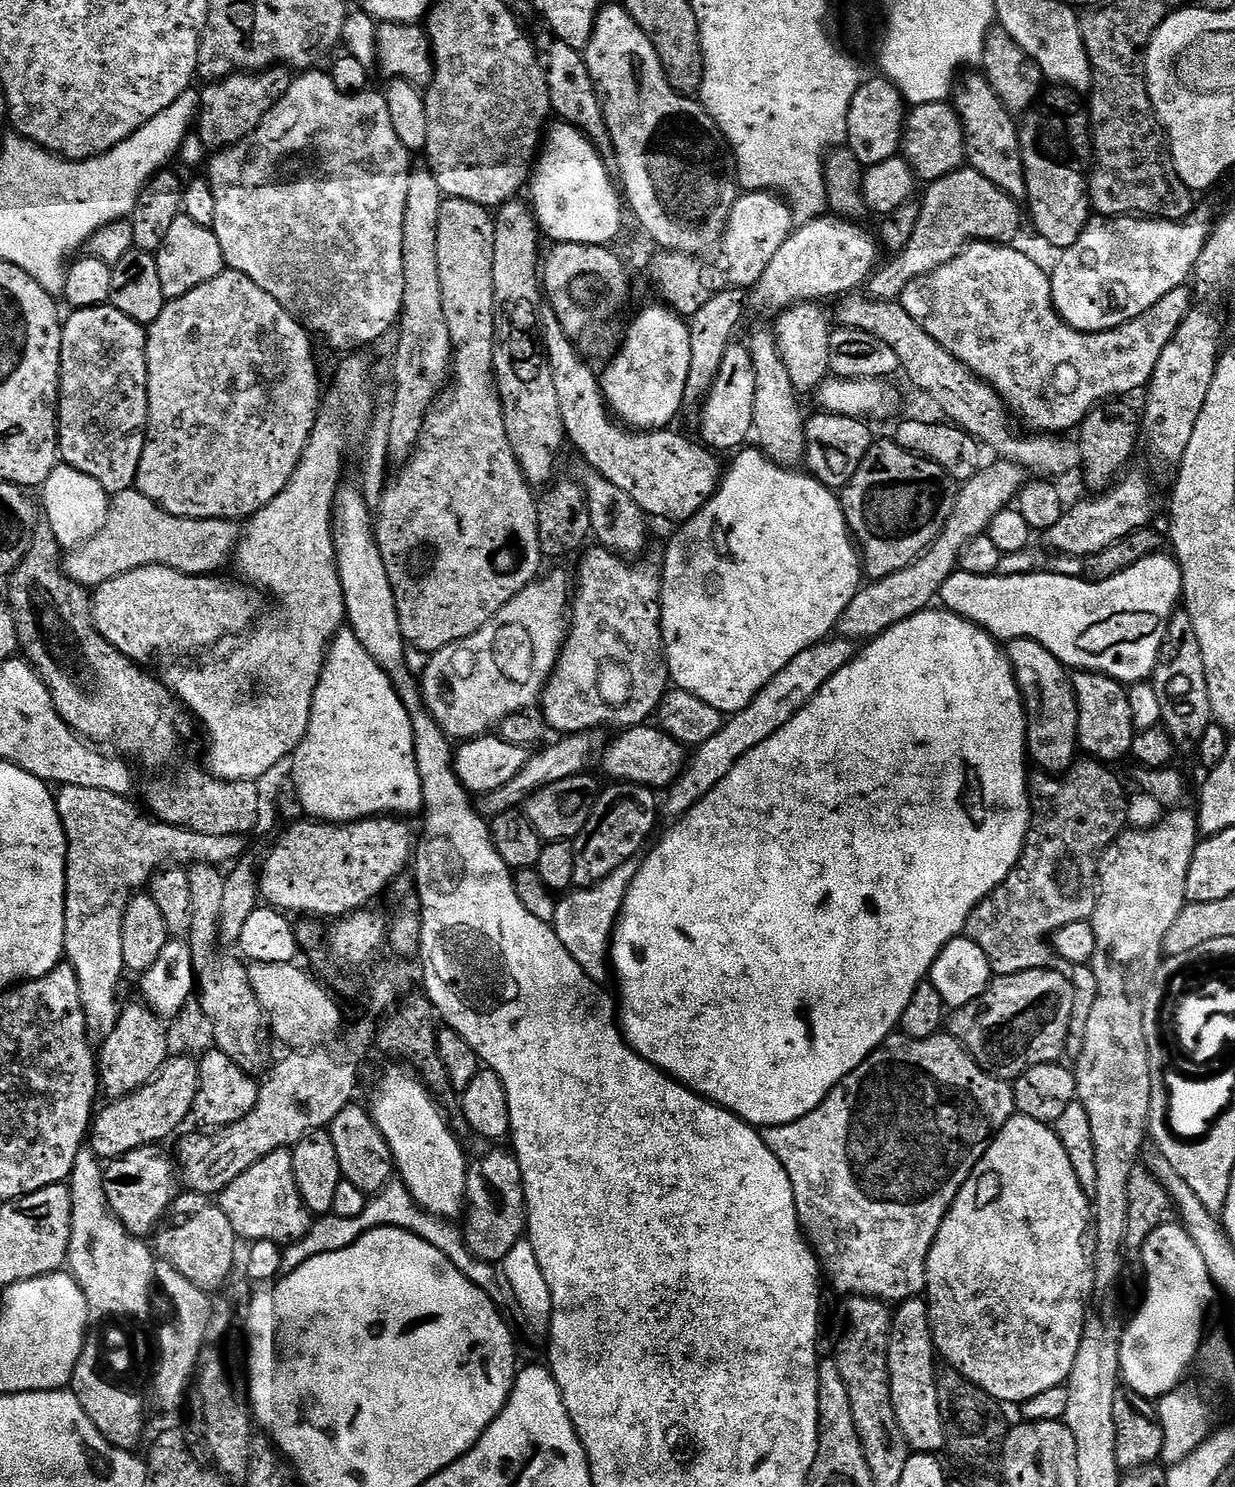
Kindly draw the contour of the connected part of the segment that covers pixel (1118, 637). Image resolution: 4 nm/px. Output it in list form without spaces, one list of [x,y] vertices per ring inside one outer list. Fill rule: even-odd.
[[[1157,554],[1142,558],[1142,562],[1095,582],[1080,576],[1063,576],[1053,570],[1033,570],[1014,574],[1013,577],[983,576],[957,570],[946,578],[946,582],[942,582],[938,600],[944,603],[941,605],[947,611],[978,625],[998,642],[1033,640],[1046,646],[1046,650],[1050,650],[1050,654],[1054,654],[1054,658],[1058,658],[1069,670],[1097,672],[1131,686],[1147,681],[1156,669],[1172,613],[1177,611],[1183,595],[1182,573],[1175,559],[1168,554]]]

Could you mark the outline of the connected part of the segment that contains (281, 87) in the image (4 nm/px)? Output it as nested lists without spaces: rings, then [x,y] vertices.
[[[283,66],[266,68],[263,72],[253,72],[251,74],[237,74],[229,76],[227,80],[217,80],[207,85],[208,89],[200,92],[200,110],[198,113],[198,135],[200,141],[208,150],[219,150],[229,148],[238,142],[242,142],[253,130],[266,118],[266,114],[290,90],[293,73]]]

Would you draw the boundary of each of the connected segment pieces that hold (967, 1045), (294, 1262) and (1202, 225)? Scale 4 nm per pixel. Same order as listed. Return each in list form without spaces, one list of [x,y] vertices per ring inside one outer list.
[[[1052,968],[1026,970],[1009,976],[996,976],[981,996],[947,1017],[946,1032],[978,1062],[983,1072],[999,1080],[1014,1082],[1030,1066],[1055,1064],[1064,1056],[1066,1038],[1074,1014],[1074,986],[1067,975]]]
[[[392,1180],[389,1181],[383,1191],[377,1193],[365,1203],[365,1208],[358,1218],[338,1218],[329,1214],[313,1219],[312,1227],[309,1228],[307,1234],[296,1241],[295,1244],[289,1244],[283,1249],[279,1275],[294,1274],[294,1270],[298,1270],[298,1266],[310,1262],[310,1258],[318,1258],[318,1254],[330,1254],[335,1250],[345,1249],[346,1246],[352,1245],[364,1232],[368,1232],[370,1229],[379,1227],[400,1228],[414,1233],[424,1241],[430,1242],[432,1246],[437,1247],[442,1254],[450,1258],[454,1266],[457,1266],[466,1278],[469,1278],[470,1282],[473,1282],[474,1286],[478,1286],[483,1293],[486,1293],[491,1301],[496,1303],[497,1306],[503,1305],[503,1300],[504,1303],[506,1300],[506,1290],[499,1269],[473,1255],[464,1242],[461,1227],[453,1224],[455,1224],[453,1221],[445,1217],[431,1215],[423,1208],[418,1207],[408,1188],[399,1180]]]
[[[1197,207],[1184,220],[1154,220],[1151,218],[1137,218],[1135,216],[1117,216],[1115,218],[1092,218],[1082,230],[1082,234],[1078,238],[1078,242],[1074,242],[1074,246],[1063,249],[1059,253],[1060,256],[1056,260],[1056,265],[1050,268],[1052,278],[1052,301],[1056,307],[1056,313],[1065,320],[1069,326],[1079,332],[1105,332],[1111,328],[1122,326],[1126,322],[1130,322],[1134,318],[1138,318],[1146,310],[1150,310],[1150,306],[1154,306],[1154,302],[1162,302],[1162,298],[1166,298],[1166,294],[1170,294],[1170,290],[1185,287],[1193,279],[1196,263],[1202,254],[1202,250],[1208,236],[1212,232],[1214,223],[1214,212],[1208,208]]]

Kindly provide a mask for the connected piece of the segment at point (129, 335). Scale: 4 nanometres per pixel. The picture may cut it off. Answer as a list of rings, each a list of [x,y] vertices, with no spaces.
[[[111,303],[99,304],[93,308],[77,308],[72,317],[63,321],[62,354],[60,355],[60,406],[58,409],[58,456],[63,463],[74,470],[94,478],[102,490],[109,494],[125,492],[134,487],[138,478],[138,462],[142,462],[142,450],[148,437],[148,363],[146,362],[146,342],[148,333],[145,325],[134,322],[134,318],[126,318],[122,310],[112,307]]]

